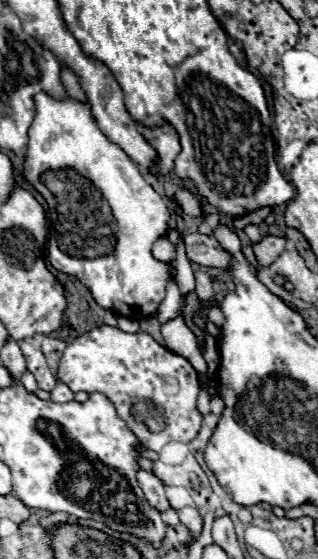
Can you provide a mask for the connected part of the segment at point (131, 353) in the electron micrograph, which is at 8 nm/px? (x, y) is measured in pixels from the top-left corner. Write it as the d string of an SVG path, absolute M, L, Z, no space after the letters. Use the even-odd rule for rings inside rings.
M104 324L90 330L88 334L78 336L72 344L66 346L60 358L58 378L72 392L84 390L88 394L100 392L108 396L118 416L128 424L136 438L154 452L160 452L168 442L190 442L200 430L202 414L196 408L196 396L200 392L198 372L184 356L168 350L166 346L160 346L146 332L128 334L120 328ZM136 400L152 400L164 412L166 428L152 432L144 424L136 422L136 418L130 414L130 408Z

